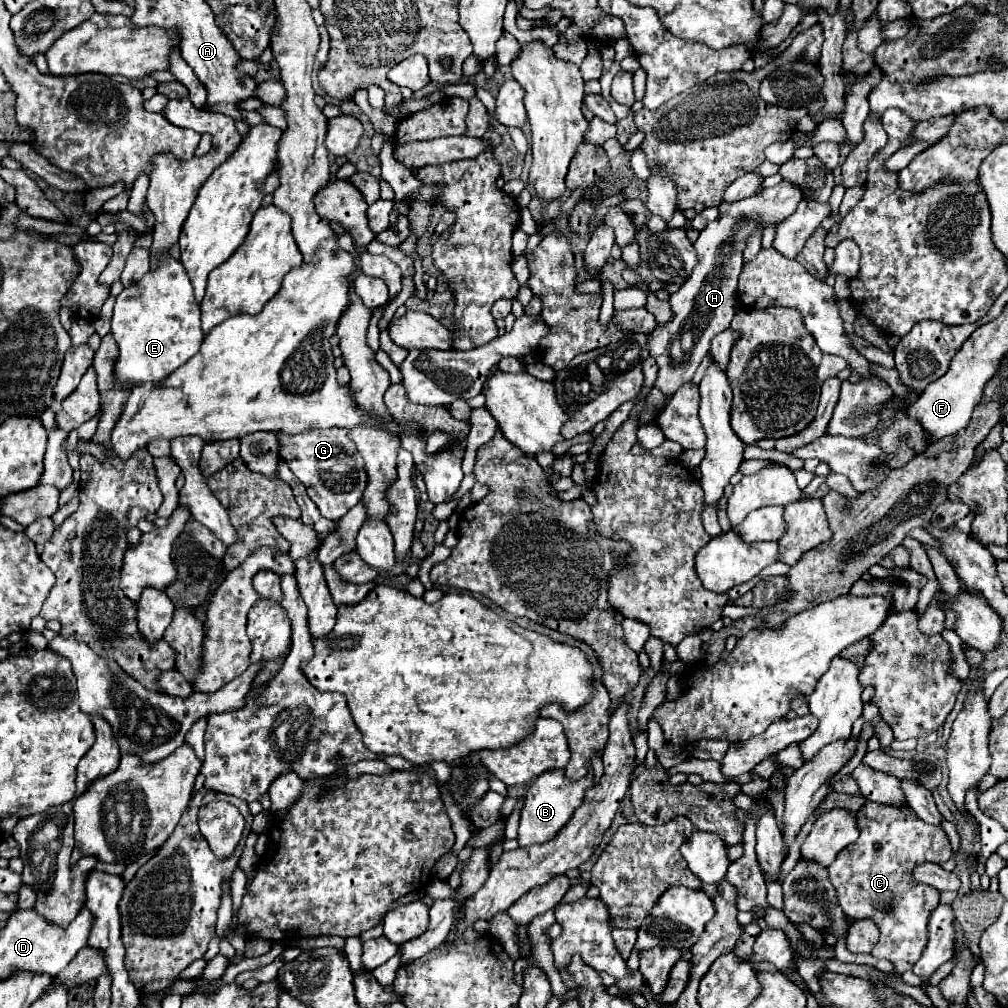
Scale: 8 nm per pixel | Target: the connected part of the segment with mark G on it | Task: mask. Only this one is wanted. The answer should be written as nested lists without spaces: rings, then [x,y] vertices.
[[[311,429],[287,437],[279,433],[279,443],[281,457],[287,461],[293,475],[307,487],[307,495],[325,519],[339,521],[353,505],[359,503],[367,485],[367,473],[363,469],[363,459],[345,429]]]

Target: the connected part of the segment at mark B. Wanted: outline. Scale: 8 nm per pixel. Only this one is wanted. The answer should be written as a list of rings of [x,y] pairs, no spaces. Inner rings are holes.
[[[551,769],[547,773],[541,773],[529,787],[525,795],[525,807],[521,811],[521,825],[519,825],[519,847],[527,847],[531,843],[547,843],[551,841],[557,831],[573,817],[575,809],[583,803],[585,791],[595,785],[593,771],[589,771],[587,777],[579,781],[567,781],[565,769]]]

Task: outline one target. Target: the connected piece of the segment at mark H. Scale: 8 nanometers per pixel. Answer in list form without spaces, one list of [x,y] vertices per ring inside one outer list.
[[[783,181],[743,201],[719,205],[719,213],[721,213],[719,219],[709,223],[699,233],[699,239],[695,243],[699,263],[695,265],[691,277],[669,299],[675,319],[663,327],[655,327],[655,331],[649,335],[649,341],[647,341],[649,355],[655,357],[659,365],[659,375],[655,381],[655,387],[659,391],[673,395],[683,383],[691,381],[699,363],[709,353],[711,339],[729,327],[735,315],[737,279],[743,265],[743,249],[745,249],[747,237],[759,225],[765,227],[769,223],[773,225],[781,223],[797,209],[801,199],[803,199],[801,189],[789,181]]]

